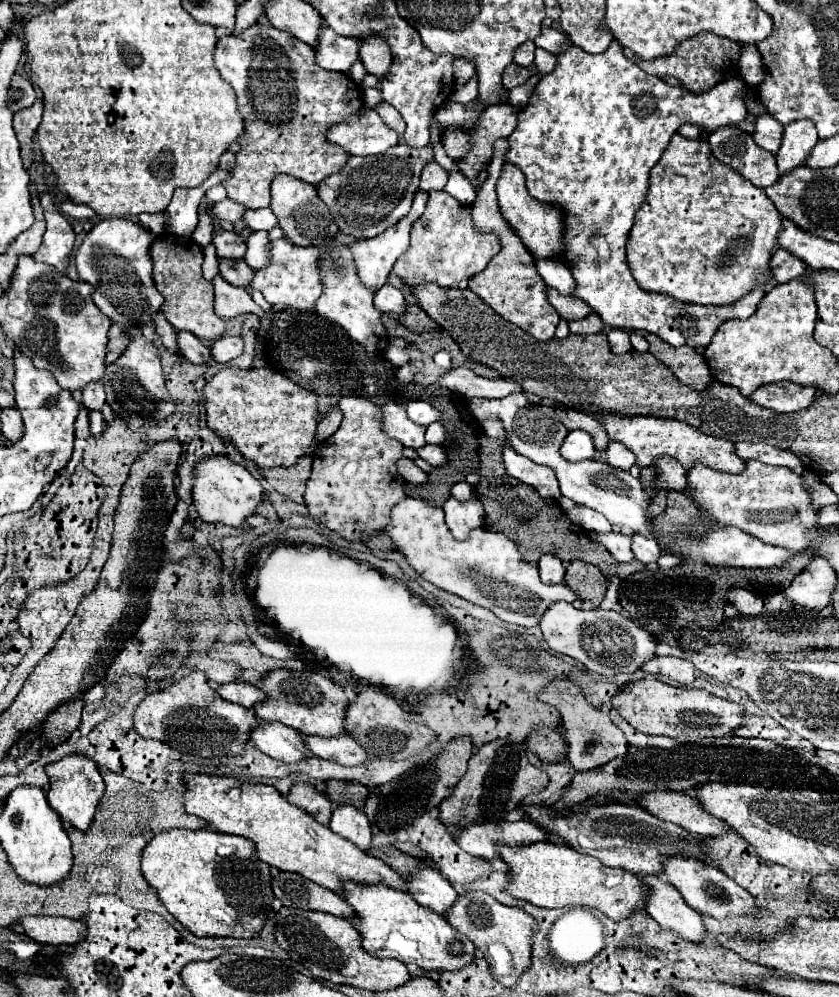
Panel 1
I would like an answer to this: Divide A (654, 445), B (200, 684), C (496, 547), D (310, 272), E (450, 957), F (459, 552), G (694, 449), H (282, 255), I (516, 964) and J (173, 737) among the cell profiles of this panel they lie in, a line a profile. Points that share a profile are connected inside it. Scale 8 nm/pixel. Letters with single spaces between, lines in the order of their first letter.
A G
B J
C F
D H
E
I

